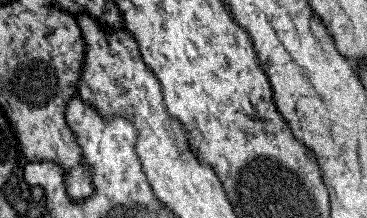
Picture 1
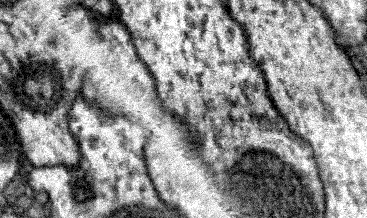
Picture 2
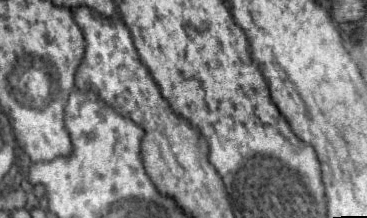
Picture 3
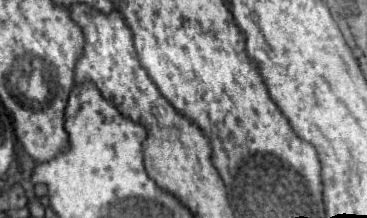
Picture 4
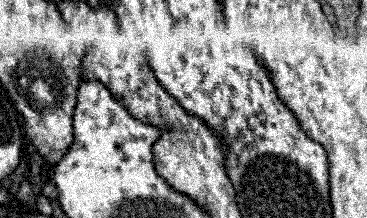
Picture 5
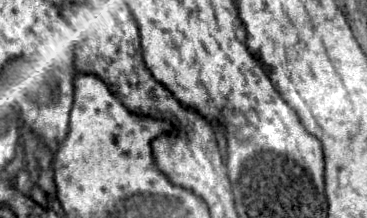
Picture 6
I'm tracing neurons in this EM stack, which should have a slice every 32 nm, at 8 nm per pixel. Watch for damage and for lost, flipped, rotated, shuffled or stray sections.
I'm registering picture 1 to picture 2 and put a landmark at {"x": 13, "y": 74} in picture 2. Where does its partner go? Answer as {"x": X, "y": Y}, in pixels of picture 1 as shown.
{"x": 9, "y": 69}

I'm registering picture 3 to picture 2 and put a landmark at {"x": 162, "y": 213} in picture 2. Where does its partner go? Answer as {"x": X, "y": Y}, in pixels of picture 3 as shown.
{"x": 158, "y": 208}

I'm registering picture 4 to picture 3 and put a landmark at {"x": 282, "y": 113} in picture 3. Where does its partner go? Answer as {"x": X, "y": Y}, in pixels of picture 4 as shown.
{"x": 282, "y": 113}

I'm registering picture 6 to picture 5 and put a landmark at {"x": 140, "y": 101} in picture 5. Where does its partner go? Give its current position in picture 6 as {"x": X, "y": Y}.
{"x": 136, "y": 96}

